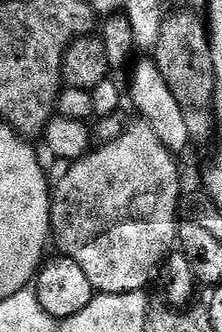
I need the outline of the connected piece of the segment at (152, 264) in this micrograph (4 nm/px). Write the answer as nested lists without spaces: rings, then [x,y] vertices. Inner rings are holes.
[[[143,121],[133,122],[126,129],[126,133],[122,133],[122,137],[118,137],[118,141],[110,141],[103,145],[97,146],[95,149],[83,155],[80,159],[75,160],[71,164],[72,167],[60,180],[55,180],[54,190],[51,192],[52,200],[52,230],[51,238],[54,240],[55,250],[59,254],[70,257],[74,261],[78,261],[82,273],[86,273],[86,277],[90,277],[90,285],[97,292],[106,295],[117,295],[118,293],[134,293],[135,291],[144,291],[147,288],[148,278],[156,271],[156,266],[163,264],[168,256],[173,254],[174,248],[177,246],[177,226],[176,207],[181,206],[182,190],[180,191],[180,167],[177,156],[166,149],[166,145],[162,145],[162,141],[158,141],[158,133],[154,133],[154,129],[150,124]]]

